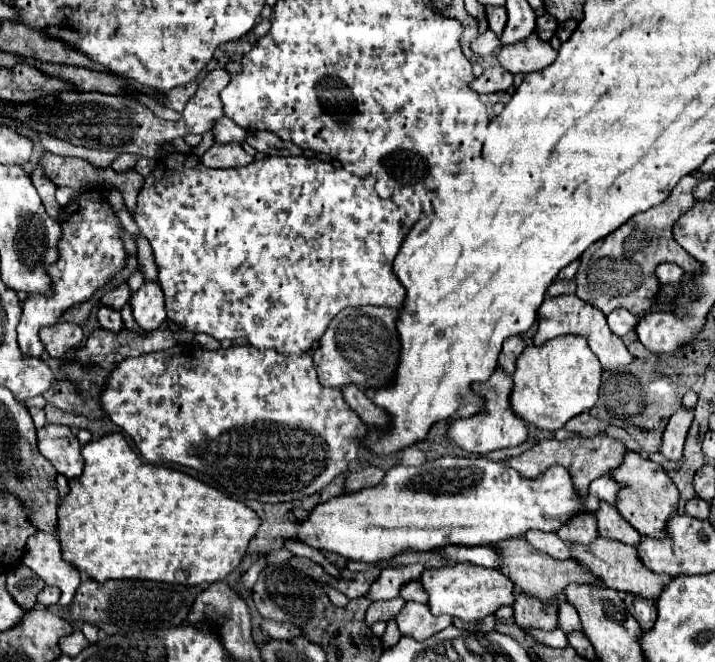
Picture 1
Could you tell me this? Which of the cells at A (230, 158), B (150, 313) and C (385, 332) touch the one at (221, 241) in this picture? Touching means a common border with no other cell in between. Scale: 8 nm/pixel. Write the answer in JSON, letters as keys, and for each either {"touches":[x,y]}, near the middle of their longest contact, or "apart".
{"A":{"touches":[223,168]},"B":{"touches":[164,300]},"C":{"touches":[356,306]}}

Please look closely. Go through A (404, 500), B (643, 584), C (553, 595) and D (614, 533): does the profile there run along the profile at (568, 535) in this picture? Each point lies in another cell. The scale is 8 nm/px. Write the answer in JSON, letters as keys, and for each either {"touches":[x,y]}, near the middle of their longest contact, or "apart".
{"A":{"touches":[573,517]},"B":{"touches":[585,545]},"C":"apart","D":{"touches":[597,525]}}

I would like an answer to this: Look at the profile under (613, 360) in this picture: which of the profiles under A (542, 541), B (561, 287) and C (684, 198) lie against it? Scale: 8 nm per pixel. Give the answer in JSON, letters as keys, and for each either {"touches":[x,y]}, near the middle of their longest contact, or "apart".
{"A":"apart","B":{"touches":[560,295]},"C":{"touches":[590,303]}}

